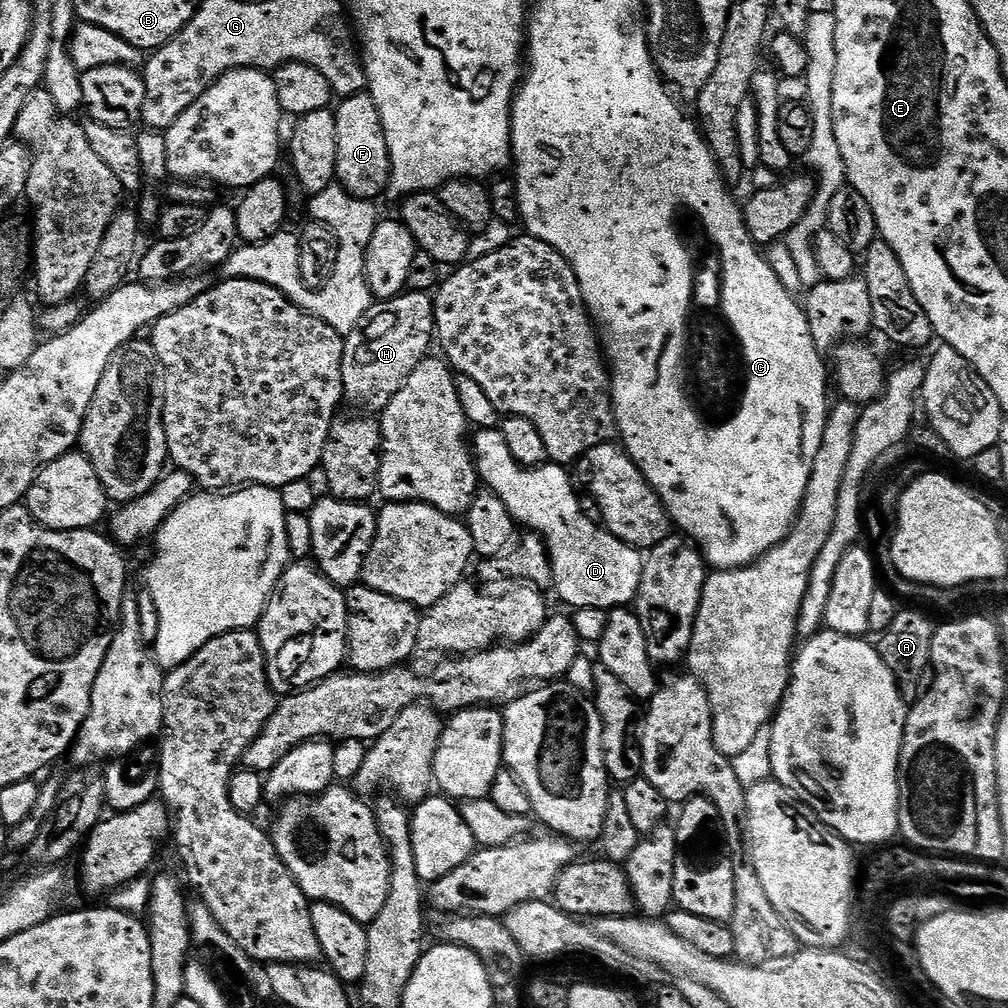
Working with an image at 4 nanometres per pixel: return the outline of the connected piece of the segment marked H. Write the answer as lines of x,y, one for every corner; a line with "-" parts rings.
409,292
373,303
370,310
354,326
349,336
344,337
342,350
342,386
344,387
344,400
352,403
356,408
369,408
369,413
379,414
385,406
392,401
394,394
402,390
406,378
414,374
414,370
429,355
428,347
433,347
434,333
436,331
436,309
434,300
427,292

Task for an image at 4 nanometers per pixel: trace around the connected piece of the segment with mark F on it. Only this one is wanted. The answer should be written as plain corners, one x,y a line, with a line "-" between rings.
367,90
345,96
339,103
334,108
338,134
336,180
354,198
379,201
379,196
383,197
387,193
388,180
392,176
390,150
386,146
382,114
378,114
378,106
374,106
374,98

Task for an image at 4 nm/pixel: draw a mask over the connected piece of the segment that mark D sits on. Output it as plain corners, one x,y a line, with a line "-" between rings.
499,427
479,429
471,437
470,444
474,449
476,475
482,481
483,487
498,498
502,498
502,502
506,502
506,510
510,510
512,519
517,525
544,537
552,559
552,586
555,595
560,595
562,603
569,604
569,609
572,610
577,608
611,610
623,608
635,601
644,569
641,549
632,548
617,536
611,536
608,529
595,519
588,520
579,498
576,497
578,489
567,467
549,462
541,464
539,468
523,468
514,458
514,454
510,454
509,448
506,447
506,438
502,438

